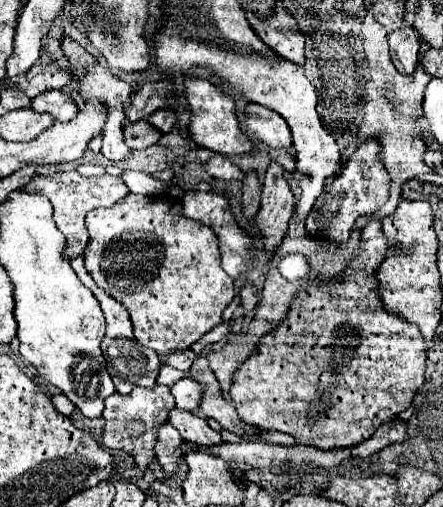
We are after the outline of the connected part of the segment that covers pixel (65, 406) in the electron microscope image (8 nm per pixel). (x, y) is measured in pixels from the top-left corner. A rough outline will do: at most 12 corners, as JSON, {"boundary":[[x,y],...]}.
{"boundary":[[54,394],[54,408],[70,416],[74,404],[66,398],[66,394]]}

